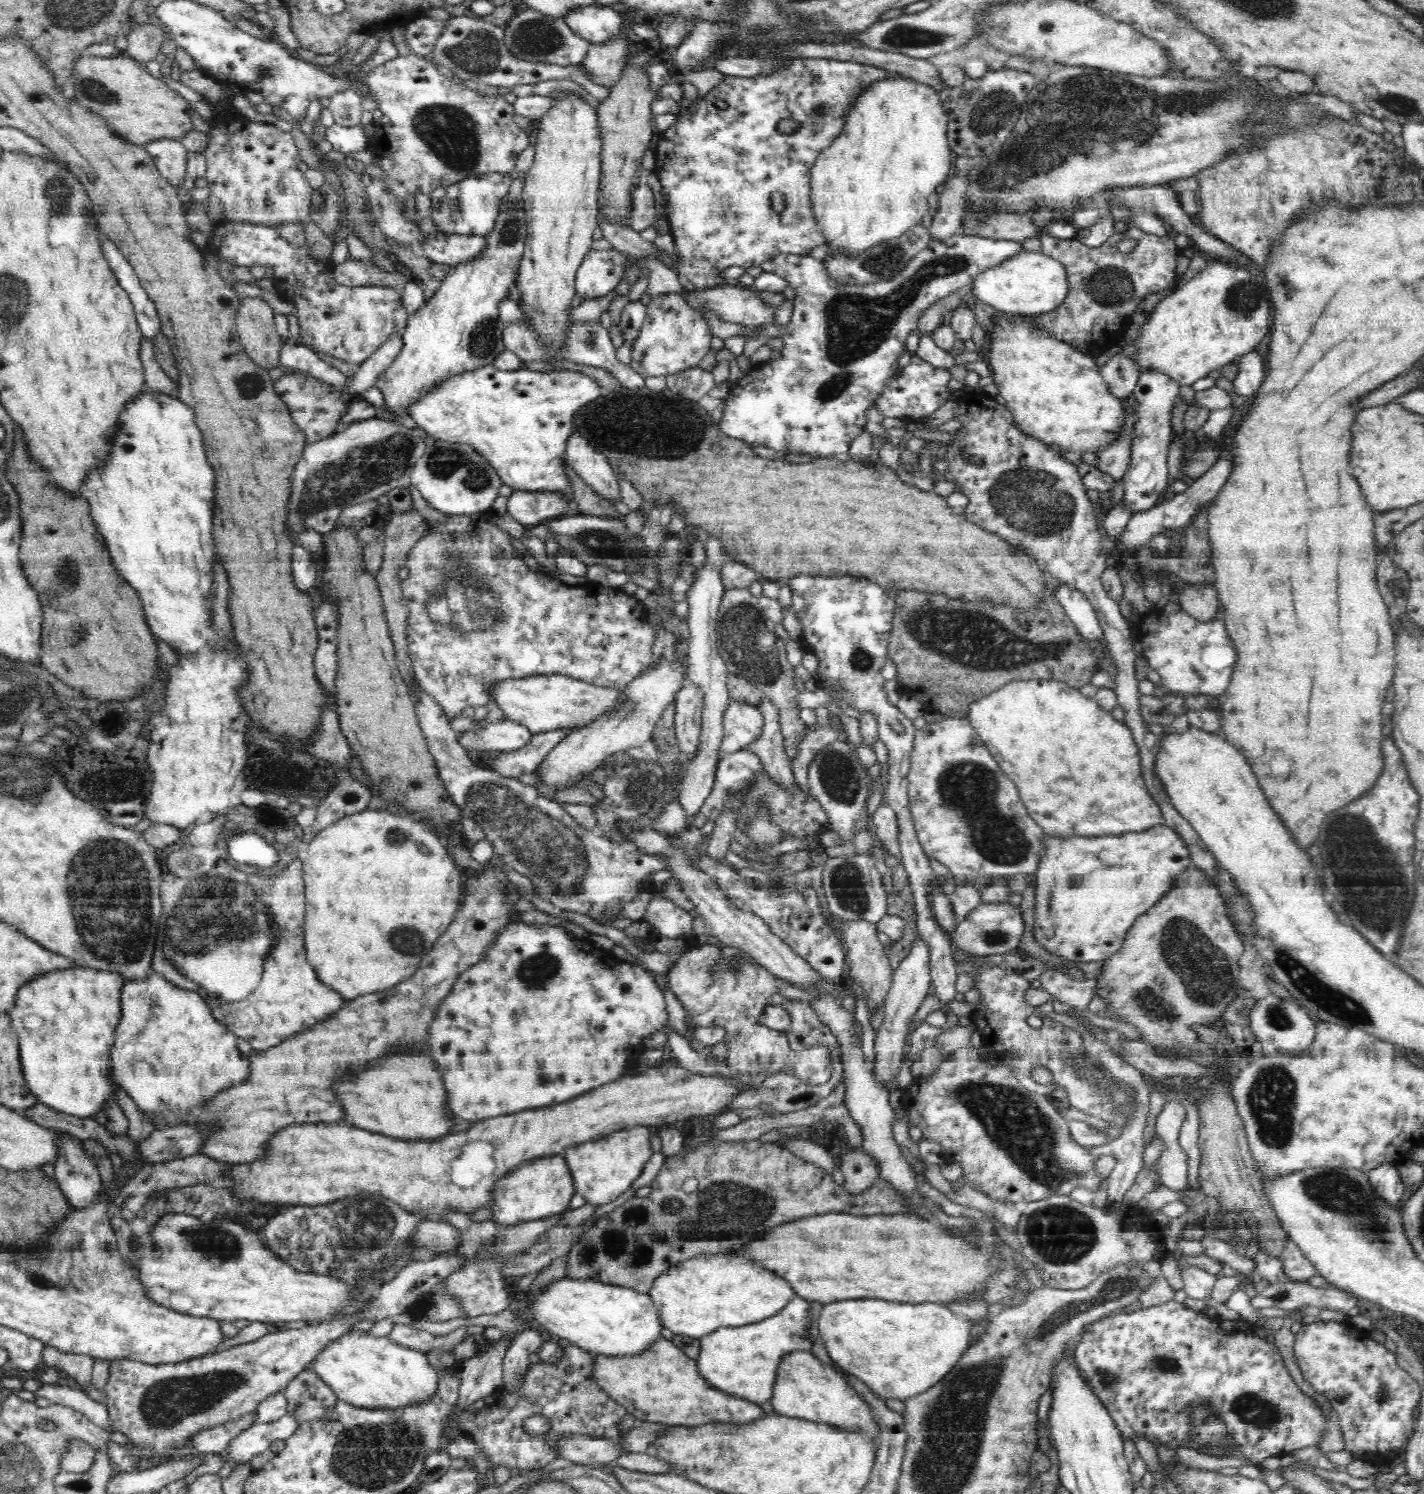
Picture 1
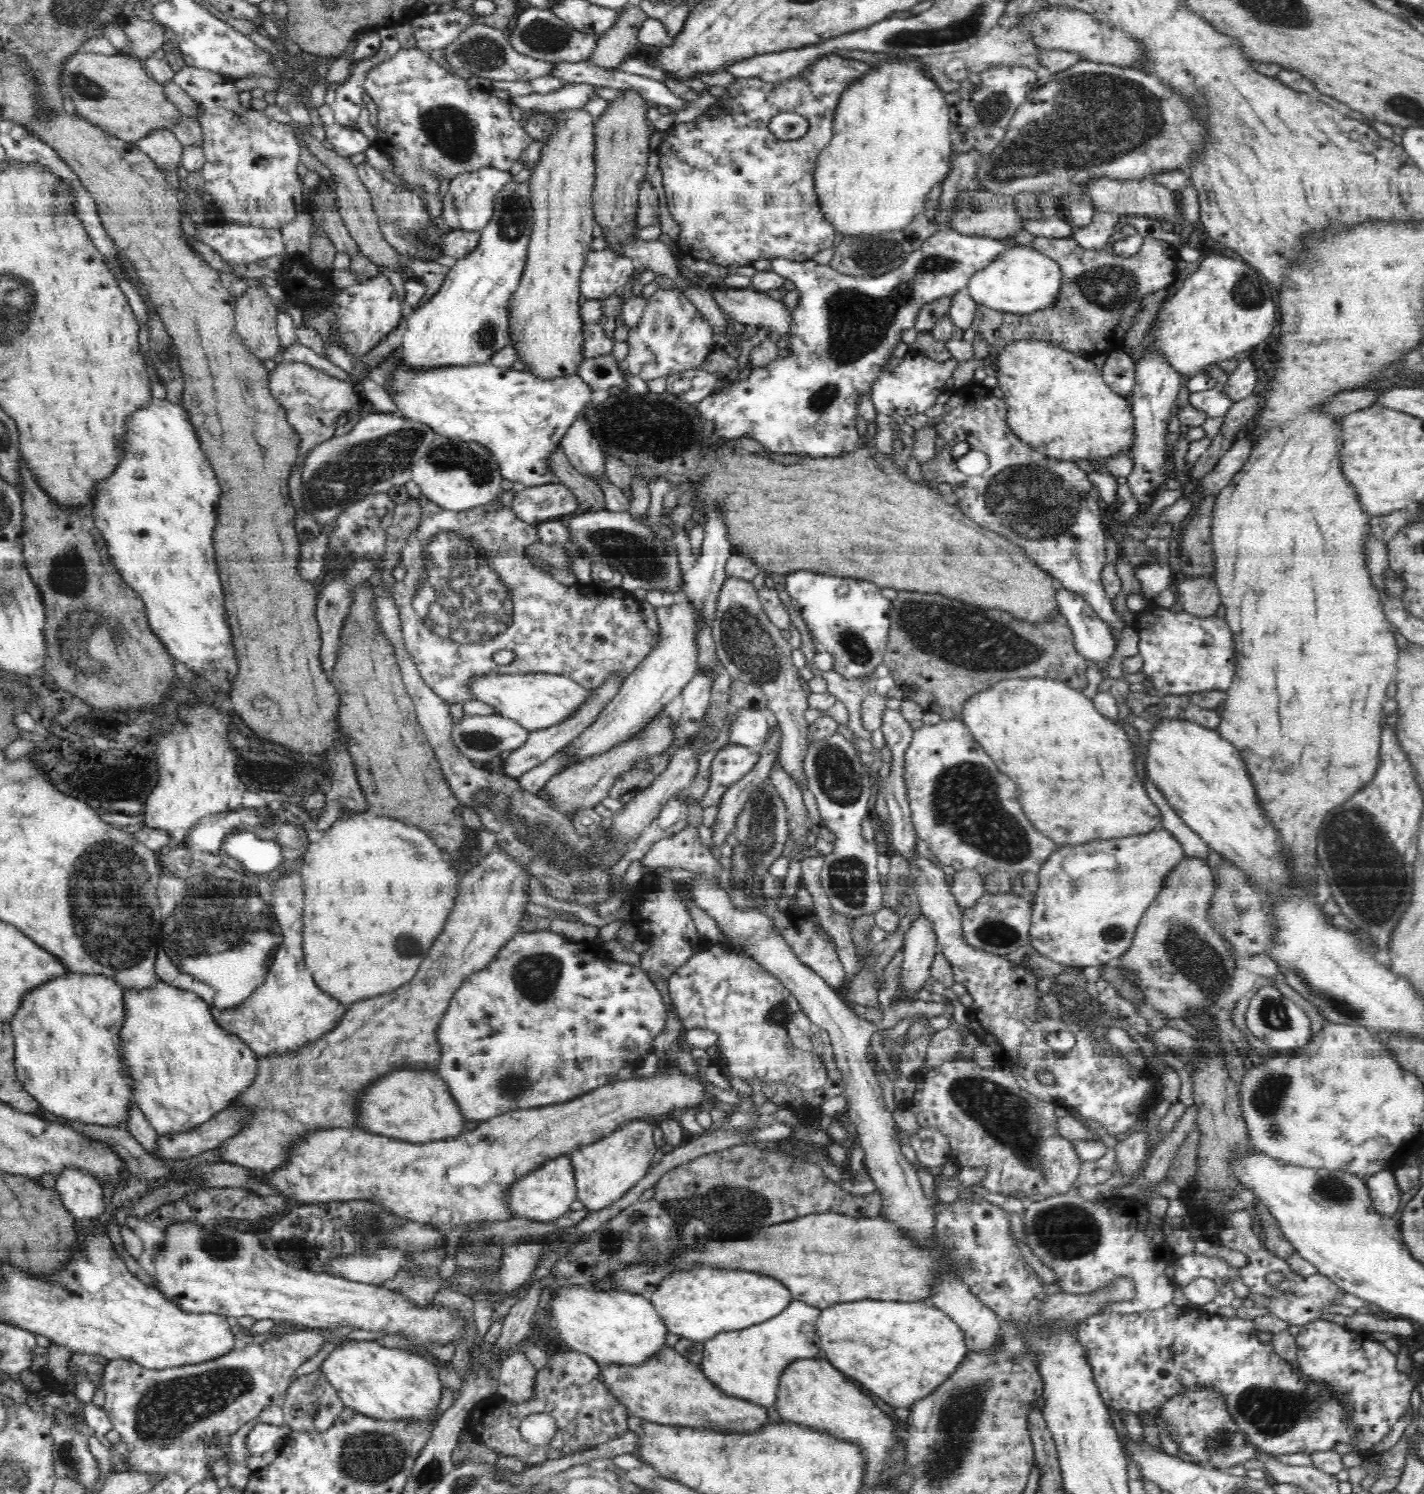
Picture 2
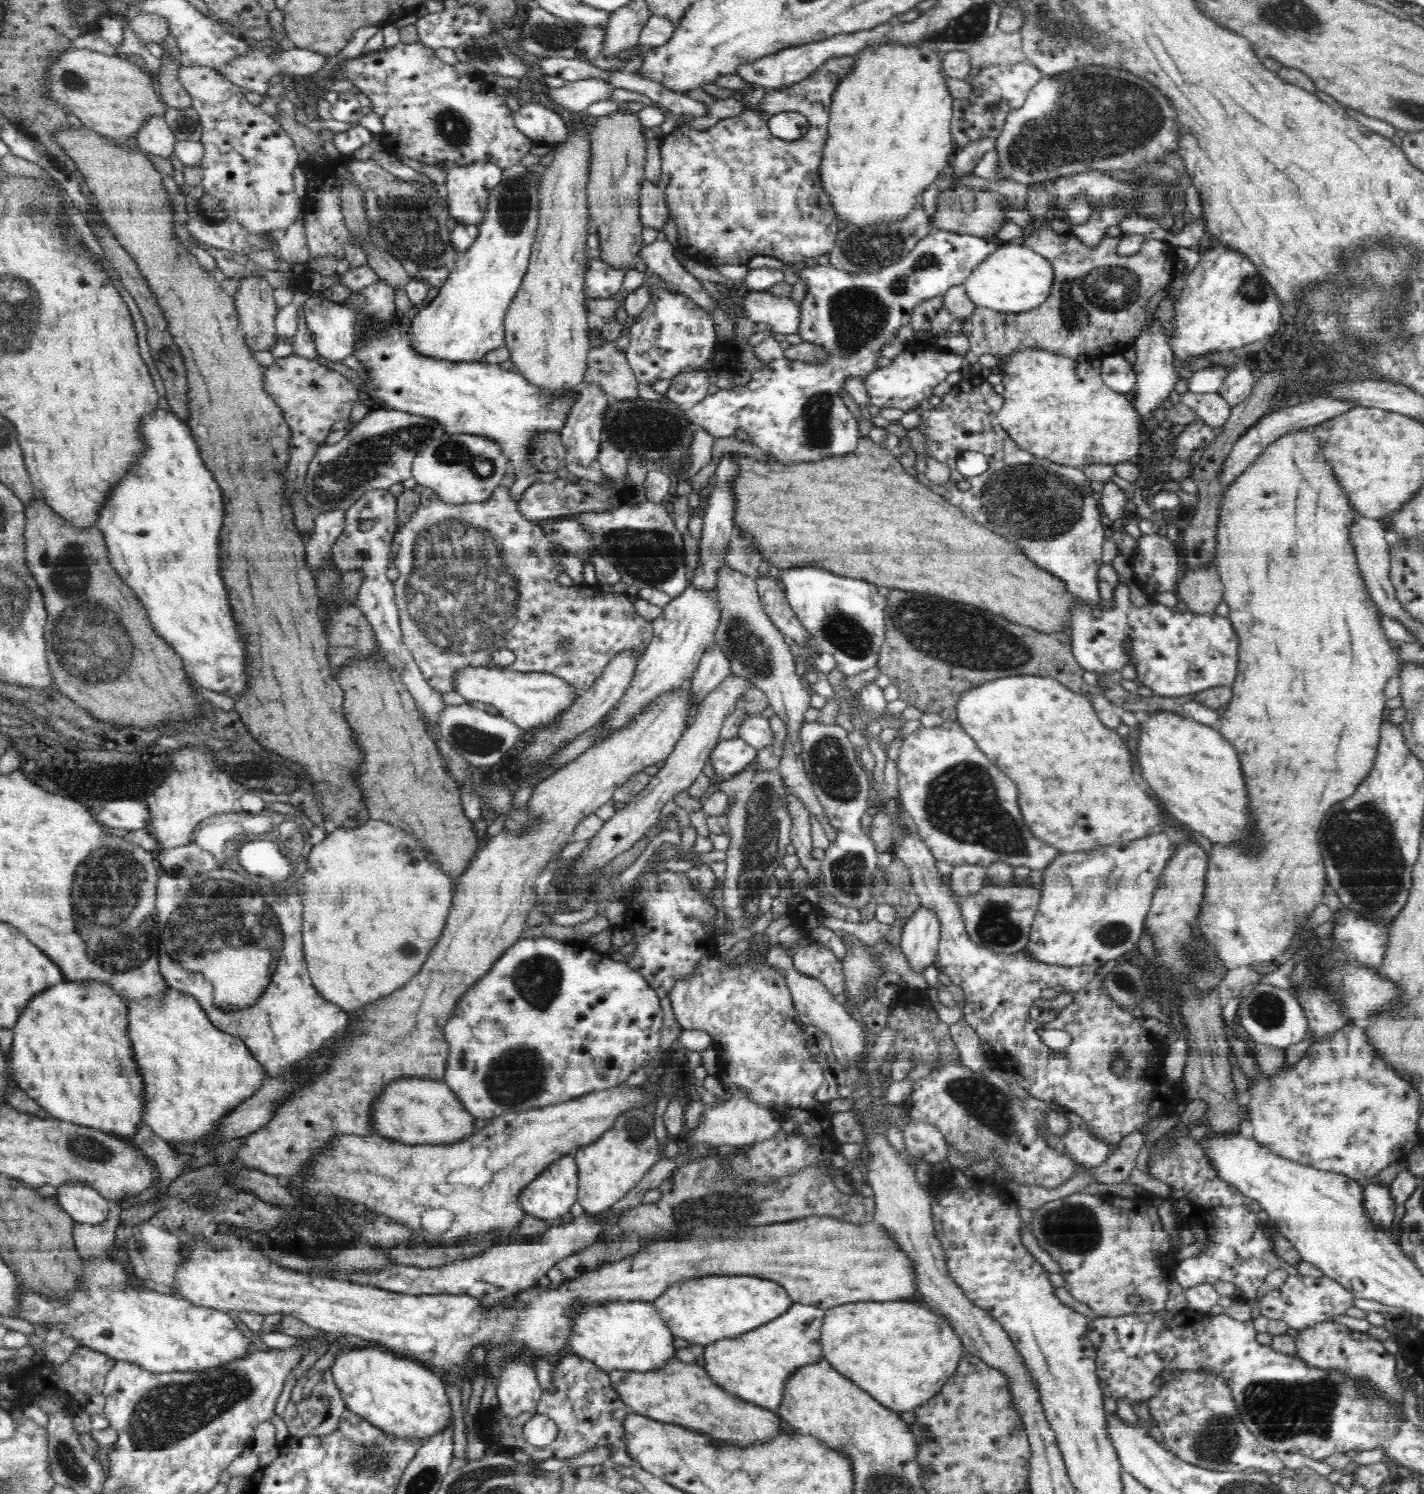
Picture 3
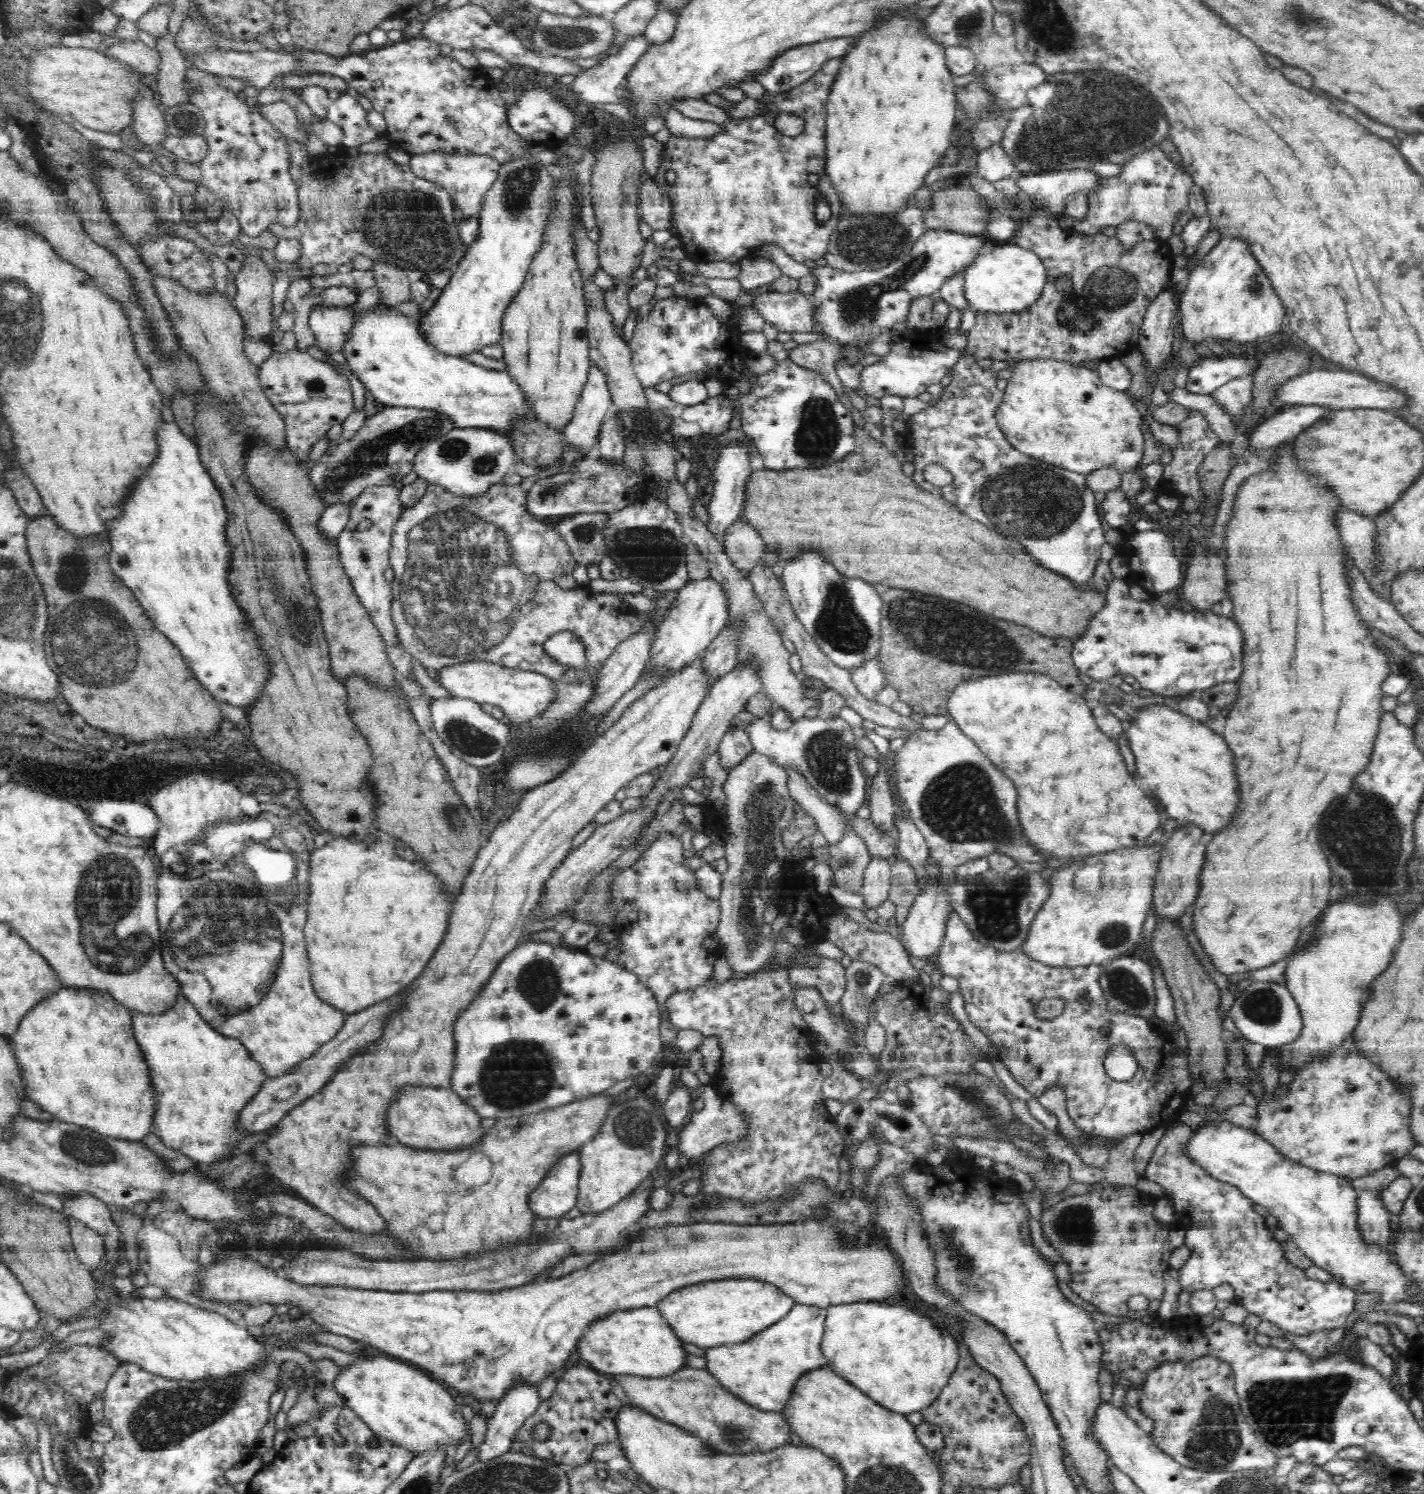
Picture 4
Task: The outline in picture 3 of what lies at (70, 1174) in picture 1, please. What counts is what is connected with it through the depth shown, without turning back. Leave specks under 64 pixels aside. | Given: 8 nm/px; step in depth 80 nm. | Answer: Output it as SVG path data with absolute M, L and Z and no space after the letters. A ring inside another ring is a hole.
M64 1182L57 1188L60 1206L76 1223L100 1226L106 1222L109 1200L86 1182Z

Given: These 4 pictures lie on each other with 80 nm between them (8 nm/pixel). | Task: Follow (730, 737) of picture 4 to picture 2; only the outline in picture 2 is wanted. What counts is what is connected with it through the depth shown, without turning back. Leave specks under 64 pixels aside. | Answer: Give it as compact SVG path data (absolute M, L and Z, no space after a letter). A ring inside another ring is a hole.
M732 745L720 749L711 762L711 781L699 805L704 809L720 804L726 790L738 784L758 762L759 753L755 748Z

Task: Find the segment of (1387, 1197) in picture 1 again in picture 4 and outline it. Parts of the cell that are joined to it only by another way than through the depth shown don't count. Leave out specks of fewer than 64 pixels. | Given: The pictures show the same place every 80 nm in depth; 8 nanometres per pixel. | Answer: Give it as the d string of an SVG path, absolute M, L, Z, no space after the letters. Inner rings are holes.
M1362 1191L1358 1198L1358 1221L1362 1235L1382 1243L1390 1242L1390 1214L1384 1208L1381 1194Z

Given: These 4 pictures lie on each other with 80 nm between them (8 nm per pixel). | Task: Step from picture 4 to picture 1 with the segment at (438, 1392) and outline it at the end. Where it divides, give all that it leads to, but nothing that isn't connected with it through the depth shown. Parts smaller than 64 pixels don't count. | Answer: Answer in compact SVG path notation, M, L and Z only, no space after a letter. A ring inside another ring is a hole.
M346 1332L346 1336L338 1336L338 1340L326 1344L311 1366L311 1370L332 1387L340 1401L354 1407L399 1410L413 1403L424 1403L437 1392L436 1369L429 1364L424 1352L402 1348L386 1336L372 1338L360 1332Z

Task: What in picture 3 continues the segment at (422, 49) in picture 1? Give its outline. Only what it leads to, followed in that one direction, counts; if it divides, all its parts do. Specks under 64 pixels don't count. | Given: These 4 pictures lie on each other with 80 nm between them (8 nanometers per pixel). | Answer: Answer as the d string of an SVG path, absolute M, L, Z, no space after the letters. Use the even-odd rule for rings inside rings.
M464 4L441 12L426 14L416 22L419 40L434 50L455 50L472 38L494 35L497 29L476 5Z

